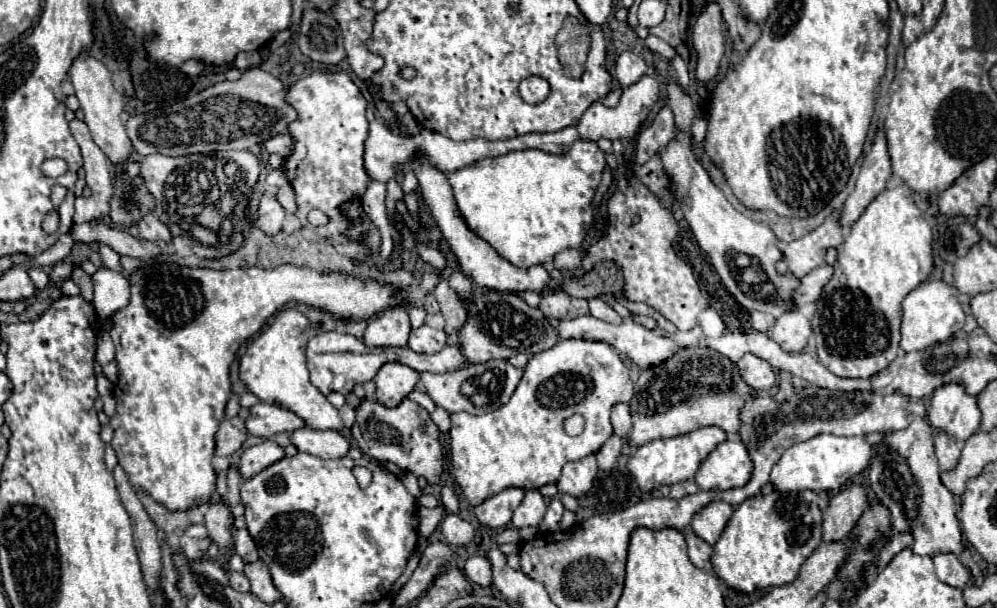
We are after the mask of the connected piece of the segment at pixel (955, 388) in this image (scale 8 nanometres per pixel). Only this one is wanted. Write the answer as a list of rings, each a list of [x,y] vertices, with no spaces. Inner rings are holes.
[[[947,382],[935,388],[927,418],[931,426],[945,430],[949,436],[967,440],[973,432],[977,432],[981,412],[977,408],[977,398],[969,396],[963,384]]]

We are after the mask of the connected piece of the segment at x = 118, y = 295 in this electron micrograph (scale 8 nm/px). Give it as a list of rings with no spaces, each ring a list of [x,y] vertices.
[[[103,268],[97,270],[91,280],[95,286],[93,306],[101,318],[109,318],[117,310],[127,306],[131,292],[129,292],[129,280],[123,278],[123,274]]]

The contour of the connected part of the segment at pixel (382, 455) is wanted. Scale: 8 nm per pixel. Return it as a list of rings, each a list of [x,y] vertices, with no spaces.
[[[405,398],[395,408],[385,408],[383,404],[369,400],[361,402],[357,408],[357,422],[351,432],[359,448],[371,458],[379,462],[393,462],[401,470],[407,470],[417,478],[425,476],[429,484],[439,484],[443,472],[443,450],[439,444],[441,432],[431,420],[429,412],[411,398]]]

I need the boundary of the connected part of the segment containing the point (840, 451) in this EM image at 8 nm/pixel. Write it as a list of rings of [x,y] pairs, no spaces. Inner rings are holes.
[[[819,434],[811,440],[799,442],[785,450],[781,460],[773,466],[771,484],[775,490],[791,492],[791,490],[813,490],[813,492],[835,492],[839,490],[851,476],[863,472],[873,458],[873,448],[863,436],[835,436],[835,434]]]

